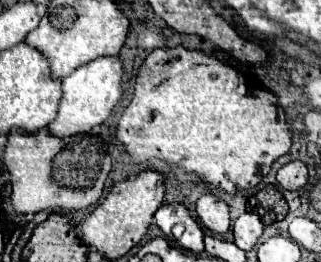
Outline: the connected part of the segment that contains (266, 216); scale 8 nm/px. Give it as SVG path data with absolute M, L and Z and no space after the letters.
M264 186L248 198L248 210L258 214L262 224L272 224L284 220L288 214L288 204L276 186Z

